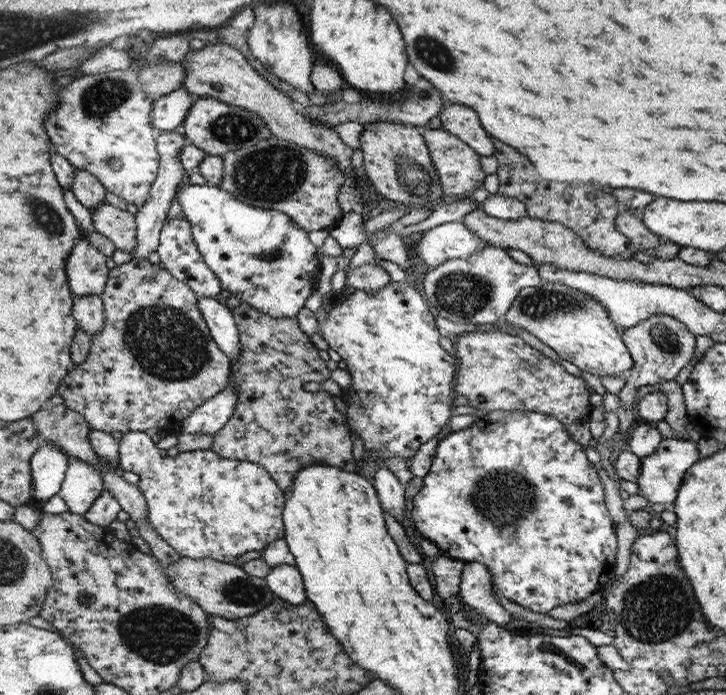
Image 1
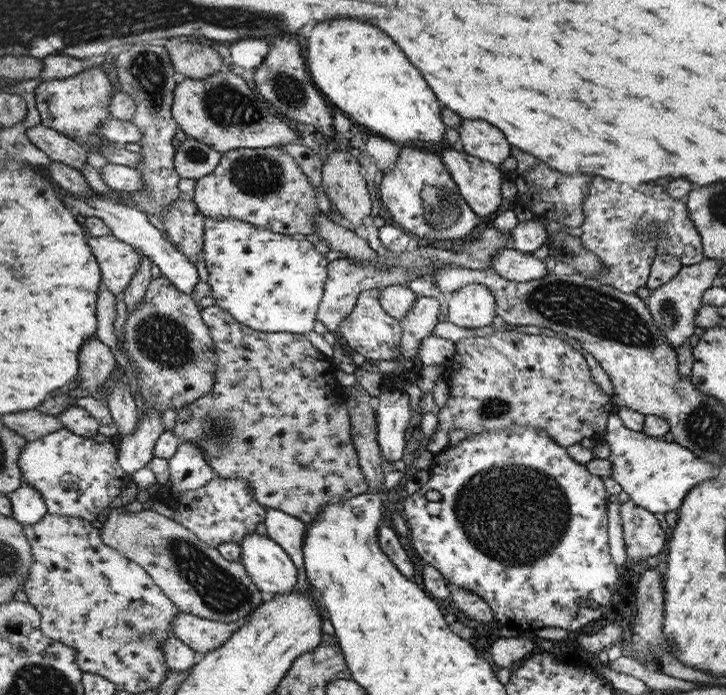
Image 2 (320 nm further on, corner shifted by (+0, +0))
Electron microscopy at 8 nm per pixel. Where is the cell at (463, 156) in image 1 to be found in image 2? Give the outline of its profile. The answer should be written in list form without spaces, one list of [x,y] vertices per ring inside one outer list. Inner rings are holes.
[[[449,145],[442,146],[438,154],[453,175],[461,195],[478,216],[494,214],[500,208],[502,174],[494,164],[457,152]]]

